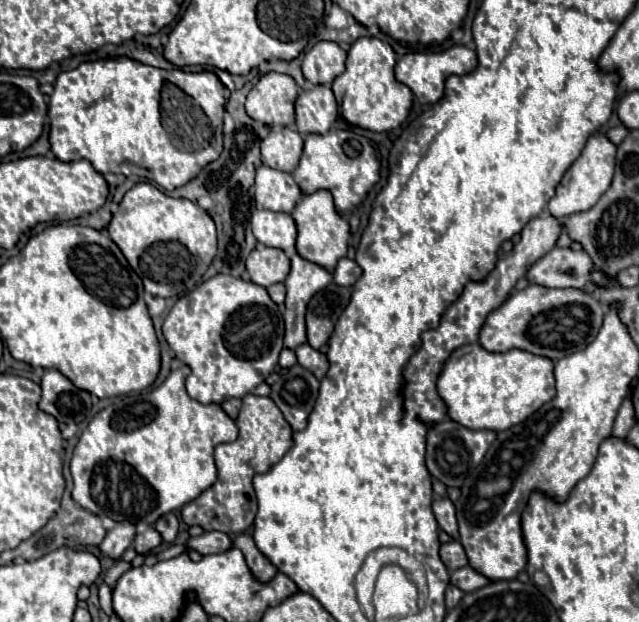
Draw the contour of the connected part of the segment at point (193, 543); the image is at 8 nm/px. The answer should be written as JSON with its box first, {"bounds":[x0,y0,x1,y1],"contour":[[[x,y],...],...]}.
{"bounds":[184,531,230,555],"contour":[[[210,531],[188,539],[184,553],[198,551],[200,555],[214,555],[214,553],[224,553],[228,549],[230,549],[230,537],[220,531]]]}

